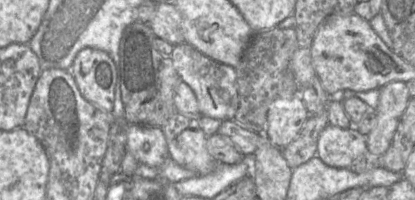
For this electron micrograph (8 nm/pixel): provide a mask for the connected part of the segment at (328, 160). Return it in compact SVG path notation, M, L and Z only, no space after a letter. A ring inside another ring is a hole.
M327 125L317 143L317 157L327 166L349 168L359 156L368 154L366 136L354 126L342 129Z

